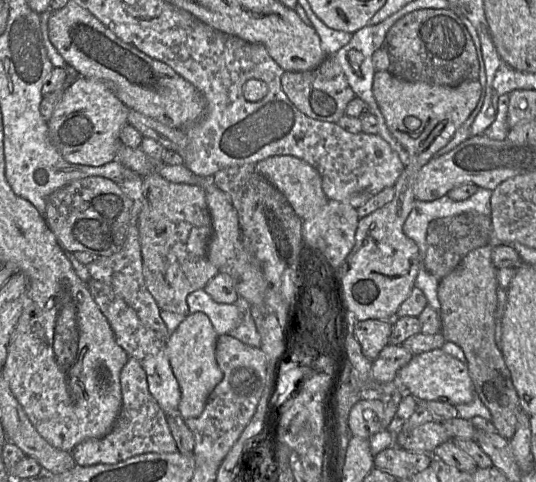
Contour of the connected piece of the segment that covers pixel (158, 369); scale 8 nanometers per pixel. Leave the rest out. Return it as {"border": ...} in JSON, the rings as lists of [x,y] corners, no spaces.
{"border":[[[92,278],[86,284],[100,311],[108,320],[117,344],[125,350],[129,357],[136,359],[144,369],[150,394],[160,408],[166,416],[179,413],[181,390],[166,353],[167,340],[160,339],[152,329],[144,326],[136,312],[107,284]]]}

